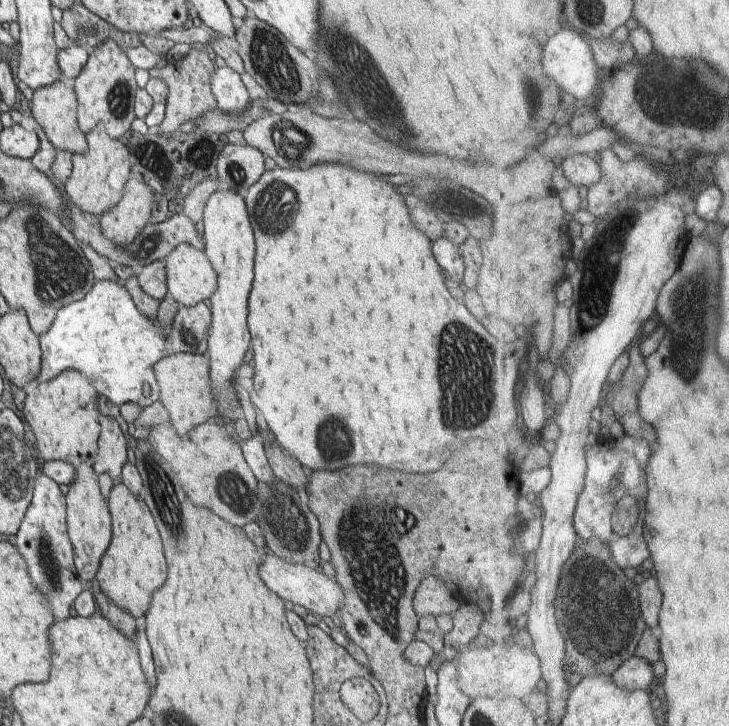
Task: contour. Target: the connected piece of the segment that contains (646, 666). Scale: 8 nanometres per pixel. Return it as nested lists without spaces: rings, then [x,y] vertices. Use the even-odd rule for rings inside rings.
[[[640,655],[628,660],[613,676],[618,686],[631,691],[641,691],[658,682],[653,663]]]

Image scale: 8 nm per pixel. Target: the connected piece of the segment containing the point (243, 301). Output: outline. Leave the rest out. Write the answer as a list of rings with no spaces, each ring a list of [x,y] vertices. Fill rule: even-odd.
[[[220,188],[213,192],[204,207],[204,251],[218,276],[218,288],[208,298],[212,310],[212,322],[208,328],[207,354],[210,360],[212,394],[218,404],[221,420],[227,421],[230,402],[234,400],[233,379],[236,369],[242,364],[246,350],[250,348],[251,336],[248,328],[248,300],[255,272],[255,236],[246,208],[245,194]]]

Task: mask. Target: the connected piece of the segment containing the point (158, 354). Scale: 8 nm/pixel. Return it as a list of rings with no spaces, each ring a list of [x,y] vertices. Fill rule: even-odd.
[[[116,280],[96,281],[94,288],[80,302],[70,302],[58,310],[52,326],[48,328],[48,332],[39,336],[39,340],[42,362],[35,384],[48,382],[64,370],[72,369],[86,375],[92,386],[98,390],[98,394],[106,396],[109,405],[122,406],[134,402],[138,406],[150,406],[160,400],[160,386],[156,382],[154,364],[169,355],[166,348],[168,336],[158,321],[146,318],[136,308],[124,282],[121,284]]]

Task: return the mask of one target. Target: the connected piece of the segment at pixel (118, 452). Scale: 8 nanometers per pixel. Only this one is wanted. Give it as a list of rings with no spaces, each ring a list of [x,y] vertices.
[[[102,416],[100,426],[98,454],[94,470],[98,475],[103,472],[110,474],[114,483],[118,483],[120,482],[123,466],[127,462],[128,440],[115,418]]]

